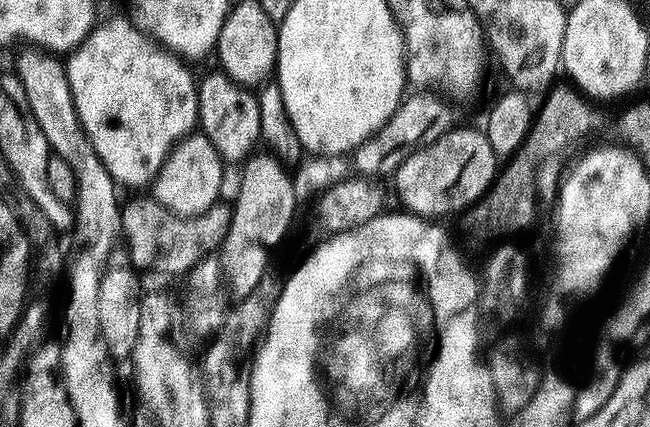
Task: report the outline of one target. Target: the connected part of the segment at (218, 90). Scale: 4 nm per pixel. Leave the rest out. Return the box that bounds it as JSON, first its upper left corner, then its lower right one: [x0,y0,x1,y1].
[196,70,260,165]

